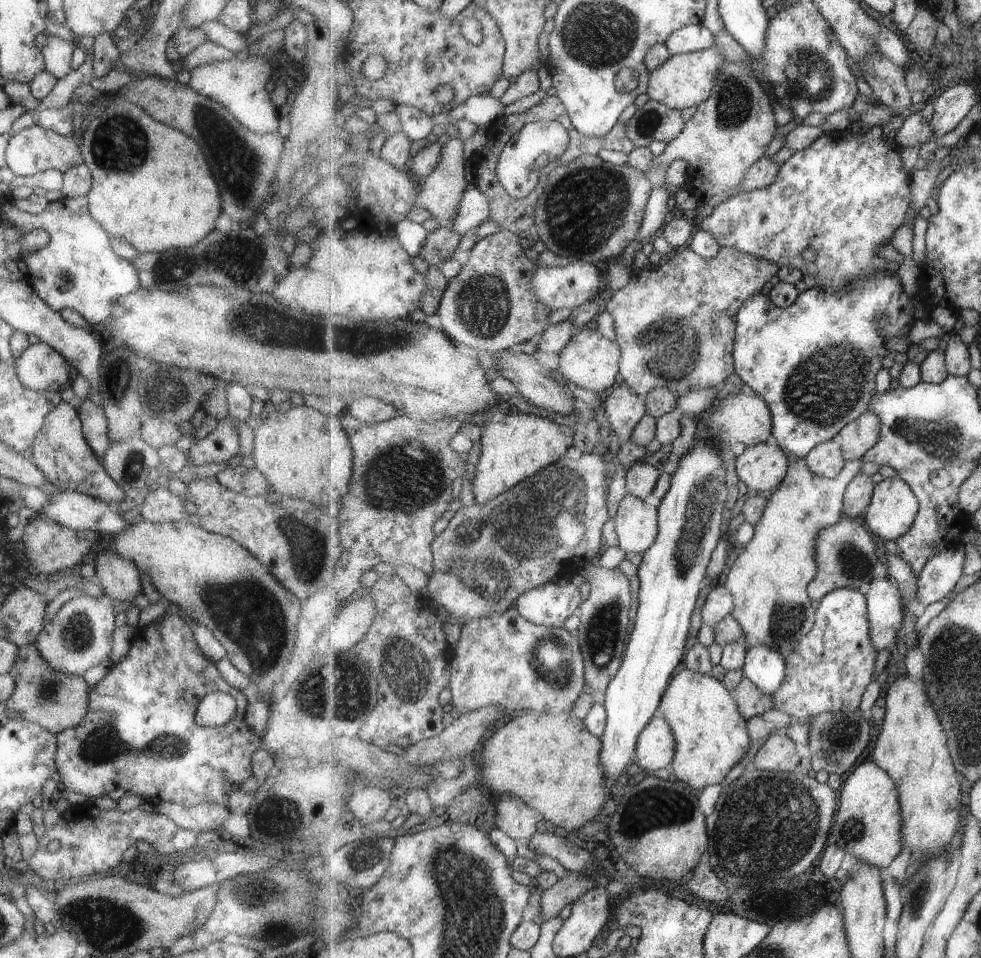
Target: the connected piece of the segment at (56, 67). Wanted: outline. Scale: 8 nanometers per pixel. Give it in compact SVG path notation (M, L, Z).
M53 36L47 37L40 50L44 71L55 79L65 77L72 70L70 61L74 50L73 41L65 41Z

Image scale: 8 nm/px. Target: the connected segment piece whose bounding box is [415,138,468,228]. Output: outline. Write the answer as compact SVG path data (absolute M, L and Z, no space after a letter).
M450 138L448 142L445 142L439 166L419 186L419 196L417 196L417 204L415 206L427 210L436 219L440 227L448 228L451 226L453 218L457 216L463 192L467 188L465 166L467 166L468 160L465 157L464 142L463 139L459 140L458 138Z

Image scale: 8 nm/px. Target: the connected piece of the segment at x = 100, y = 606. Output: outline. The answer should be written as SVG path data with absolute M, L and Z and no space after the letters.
M105 594L100 596L79 596L65 602L55 616L43 626L41 632L34 640L35 648L45 660L47 666L55 671L65 672L69 675L83 675L83 672L107 660L112 646L112 634L115 627L115 612L112 600Z

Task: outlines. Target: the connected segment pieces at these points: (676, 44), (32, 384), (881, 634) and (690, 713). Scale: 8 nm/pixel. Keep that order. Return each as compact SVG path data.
M702 24L683 26L681 30L667 40L666 46L672 55L690 54L711 49L715 44L715 36Z
M43 342L28 345L13 362L20 386L30 390L61 391L72 379L66 360Z
M875 578L866 598L875 650L891 649L905 618L901 590L892 578Z
M685 668L670 683L660 710L675 734L678 749L671 768L678 781L689 784L696 792L709 785L721 784L727 774L751 750L748 720L742 716L733 692L711 674Z

